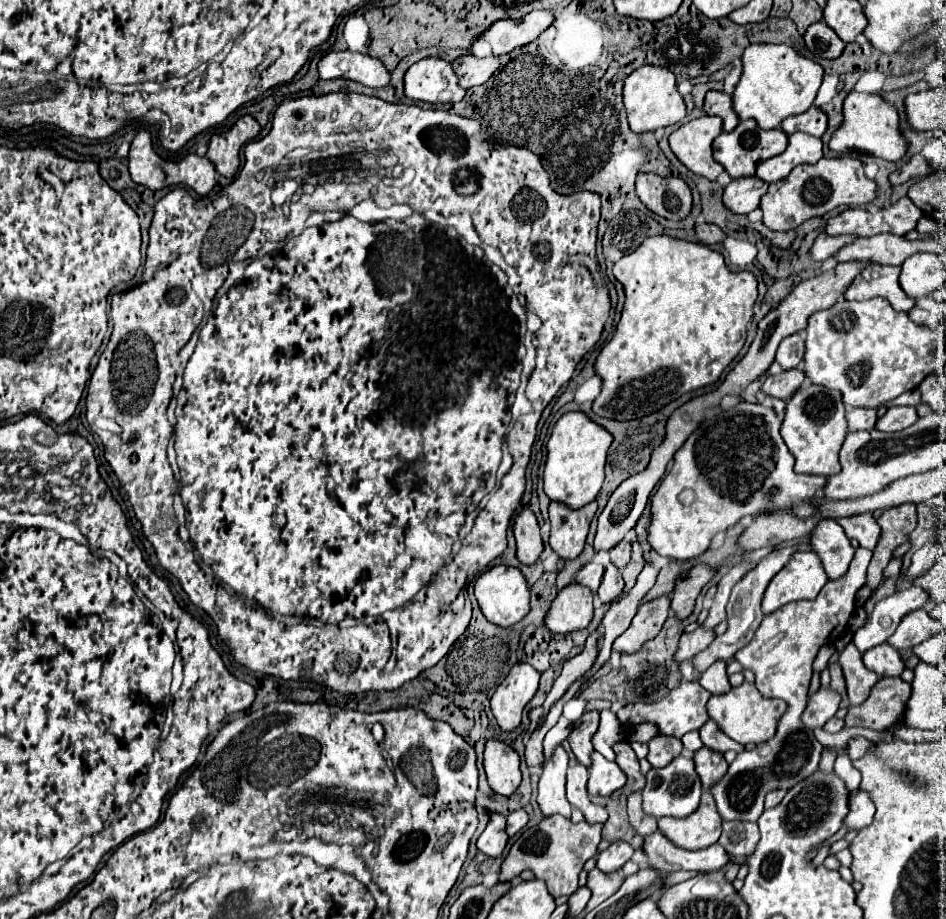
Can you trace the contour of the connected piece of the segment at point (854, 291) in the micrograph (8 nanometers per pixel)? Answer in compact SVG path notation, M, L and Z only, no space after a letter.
M868 264L856 276L852 286L846 290L846 300L870 300L876 296L886 298L898 312L908 312L916 306L916 302L906 296L898 284L900 266L878 266Z

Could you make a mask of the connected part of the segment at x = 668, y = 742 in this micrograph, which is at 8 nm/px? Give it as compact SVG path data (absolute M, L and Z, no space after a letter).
M658 736L654 740L648 742L650 752L648 752L648 762L654 768L662 768L666 764L670 764L680 752L682 752L682 742L678 738L672 736Z

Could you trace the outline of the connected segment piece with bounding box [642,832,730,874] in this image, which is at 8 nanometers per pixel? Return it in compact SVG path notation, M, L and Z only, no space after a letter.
M662 832L644 836L642 852L648 856L648 866L664 874L674 870L712 872L730 862L728 852L720 844L712 844L704 850L684 850L674 846L666 836L662 836Z

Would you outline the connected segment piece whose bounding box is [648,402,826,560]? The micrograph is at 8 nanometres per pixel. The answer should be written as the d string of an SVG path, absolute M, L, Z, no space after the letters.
M740 402L704 430L696 430L674 454L672 470L652 496L650 548L670 560L694 560L708 550L718 532L728 530L742 516L778 510L792 510L800 518L812 516L816 510L812 498L822 494L826 478L794 472L794 456L780 436L780 424L774 410Z

